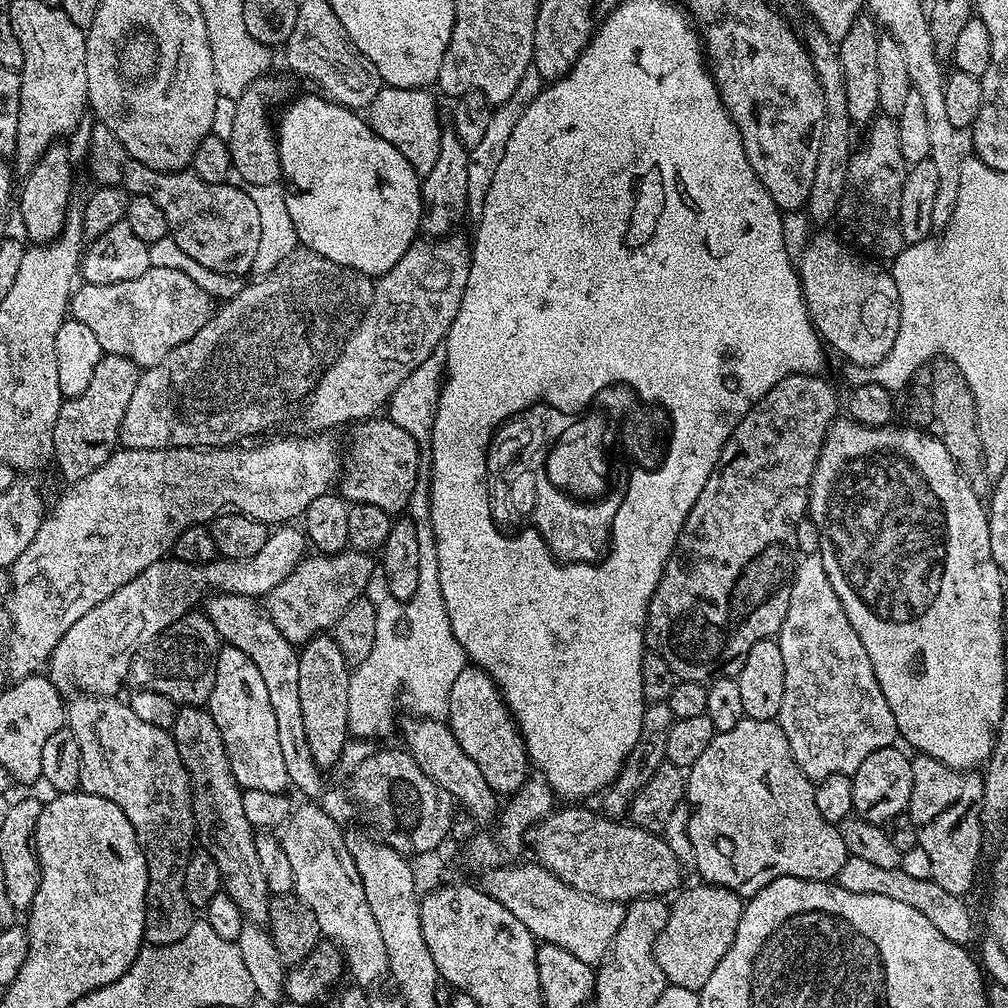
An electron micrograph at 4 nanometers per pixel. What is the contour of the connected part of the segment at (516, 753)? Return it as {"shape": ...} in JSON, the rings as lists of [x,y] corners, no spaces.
{"shape":[[[465,666],[450,686],[450,702],[446,713],[446,728],[470,756],[471,761],[482,770],[486,782],[497,794],[517,792],[530,776],[530,761],[524,739],[508,711],[507,703],[500,695],[500,688],[486,670]]]}

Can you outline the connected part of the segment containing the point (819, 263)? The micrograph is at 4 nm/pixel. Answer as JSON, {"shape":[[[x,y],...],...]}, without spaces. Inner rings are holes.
{"shape":[[[828,230],[817,231],[820,233],[805,246],[800,260],[798,256],[800,288],[804,291],[804,303],[808,305],[808,316],[812,320],[812,325],[816,327],[816,331],[819,332],[820,339],[831,351],[833,348],[834,351],[841,352],[850,363],[861,364],[861,369],[867,370],[873,368],[878,362],[882,362],[886,354],[890,354],[890,346],[896,344],[900,321],[898,286],[894,286],[894,278],[887,267],[879,268],[876,265],[879,263],[857,254],[843,239],[840,241],[838,237],[824,231]]]}

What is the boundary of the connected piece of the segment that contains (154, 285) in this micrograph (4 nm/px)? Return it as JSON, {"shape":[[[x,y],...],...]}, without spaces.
{"shape":[[[149,268],[142,278],[134,278],[130,282],[114,282],[113,284],[81,283],[70,297],[71,319],[90,326],[94,338],[98,338],[101,353],[110,356],[121,356],[133,360],[141,369],[153,368],[156,363],[171,354],[180,343],[202,327],[214,313],[214,298],[179,270],[169,268]]]}

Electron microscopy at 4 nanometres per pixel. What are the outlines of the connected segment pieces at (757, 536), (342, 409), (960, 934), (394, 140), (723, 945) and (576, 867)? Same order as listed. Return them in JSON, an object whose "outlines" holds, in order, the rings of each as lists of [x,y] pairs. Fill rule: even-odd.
{"outlines":[[[[801,374],[798,376],[787,376],[782,378],[782,382],[778,382],[778,386],[770,389],[764,397],[761,398],[753,408],[746,414],[746,418],[742,418],[742,422],[738,422],[738,426],[734,430],[734,434],[730,434],[730,438],[726,442],[726,446],[722,450],[722,454],[718,458],[718,462],[714,466],[712,475],[706,478],[706,486],[702,486],[702,494],[698,494],[698,502],[694,502],[694,506],[690,510],[690,514],[684,523],[684,529],[678,534],[674,550],[670,554],[670,558],[666,562],[666,566],[662,570],[662,578],[658,582],[658,586],[654,590],[654,594],[648,603],[648,613],[646,614],[646,622],[644,623],[644,642],[649,652],[657,652],[662,658],[666,658],[666,662],[671,666],[672,671],[676,673],[677,677],[682,680],[698,680],[701,682],[711,682],[722,678],[723,676],[739,676],[746,654],[750,654],[750,646],[754,646],[754,642],[762,642],[763,640],[773,639],[779,633],[782,622],[786,618],[786,610],[790,606],[790,590],[792,589],[792,575],[796,572],[796,561],[798,559],[798,549],[796,546],[796,527],[800,520],[805,519],[808,510],[808,491],[812,485],[812,475],[816,469],[816,463],[820,457],[820,451],[824,445],[824,439],[828,433],[828,429],[832,427],[834,421],[837,419],[836,413],[836,392],[823,380],[823,375],[820,374]]],[[[456,235],[413,240],[406,254],[398,258],[396,265],[375,281],[372,300],[363,309],[359,319],[351,325],[347,335],[343,337],[345,340],[344,345],[342,345],[343,340],[339,345],[340,353],[333,358],[332,365],[325,372],[323,369],[319,373],[318,379],[307,393],[308,401],[300,412],[299,431],[301,433],[314,434],[319,430],[330,430],[326,428],[336,428],[339,424],[351,425],[353,422],[359,422],[379,413],[376,411],[379,408],[381,411],[387,405],[392,398],[393,390],[419,364],[429,363],[433,359],[432,351],[435,348],[437,351],[443,345],[450,326],[458,314],[466,290],[468,271],[472,265],[469,237]]],[[[849,855],[842,870],[838,870],[835,883],[842,890],[850,890],[854,894],[882,894],[882,898],[895,898],[906,906],[914,906],[914,910],[918,910],[918,914],[926,914],[926,918],[930,918],[930,922],[934,922],[934,926],[938,926],[938,930],[942,930],[946,938],[950,938],[955,944],[971,945],[972,916],[964,905],[965,901],[947,890],[942,890],[942,886],[938,886],[938,882],[932,879],[914,878],[900,867],[886,870],[882,866],[873,866],[863,858]]],[[[381,87],[379,94],[375,96],[368,104],[366,109],[366,119],[368,124],[416,172],[416,175],[423,178],[434,170],[434,162],[438,162],[438,146],[440,145],[440,133],[442,123],[440,116],[436,113],[436,100],[431,96],[431,91],[423,88],[390,88]]],[[[696,882],[693,888],[686,888],[675,897],[676,901],[671,901],[666,926],[662,926],[656,939],[654,958],[658,962],[658,966],[662,966],[662,974],[668,984],[682,986],[691,992],[699,992],[702,986],[706,986],[710,974],[714,974],[714,966],[718,966],[718,962],[722,962],[726,950],[730,950],[730,946],[734,942],[734,934],[738,930],[738,922],[744,913],[745,901],[734,890],[717,884]]],[[[584,806],[564,807],[568,808],[557,807],[530,829],[530,848],[532,844],[536,855],[533,857],[562,882],[587,896],[621,902],[650,895],[660,898],[665,895],[663,892],[675,893],[681,887],[682,862],[663,835],[596,810],[580,808]]]]}

